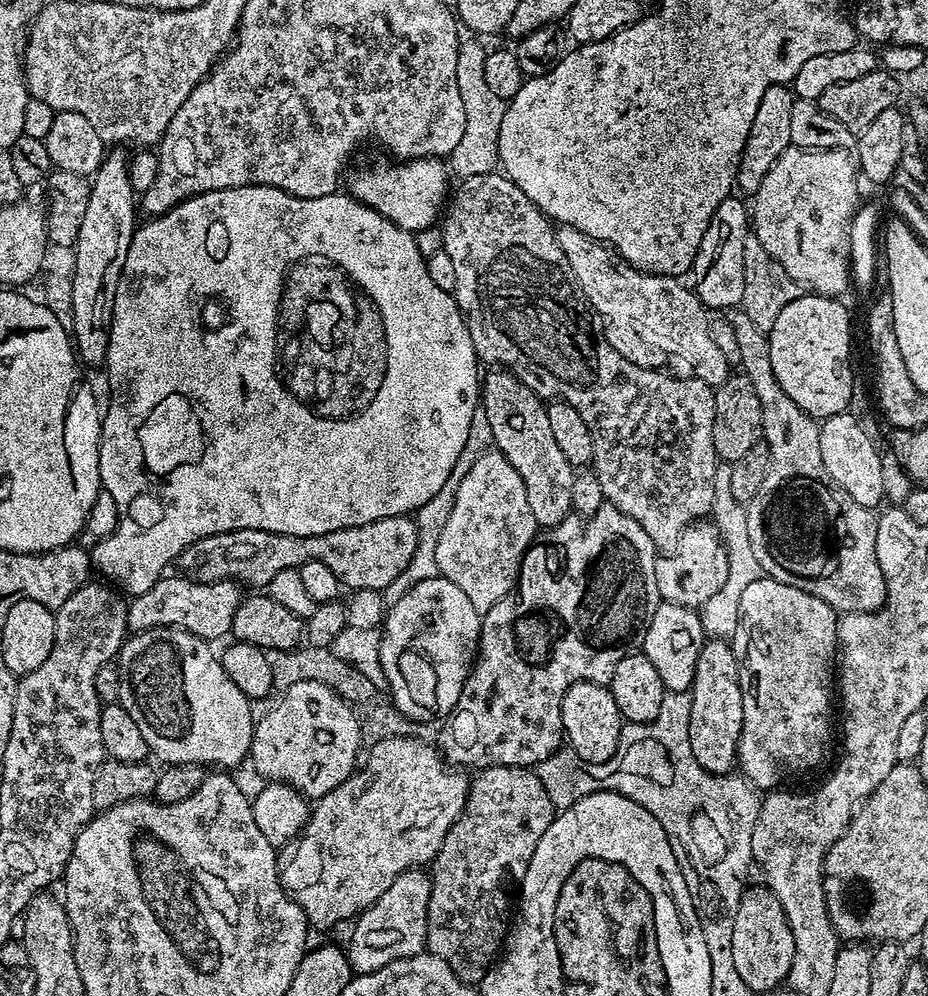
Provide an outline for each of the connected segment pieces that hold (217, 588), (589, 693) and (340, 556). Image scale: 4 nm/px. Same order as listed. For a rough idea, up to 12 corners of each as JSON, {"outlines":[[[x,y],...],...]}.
{"outlines":[[[165,575],[127,605],[129,629],[232,631],[241,585]],[[568,687],[560,703],[567,747],[591,764],[616,753],[626,723],[611,687]],[[391,516],[330,534],[270,534],[278,568],[322,562],[345,589],[385,590],[418,524]]]}

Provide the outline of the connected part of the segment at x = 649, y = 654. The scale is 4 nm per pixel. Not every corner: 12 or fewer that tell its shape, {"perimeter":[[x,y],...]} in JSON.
{"perimeter":[[653,607],[642,651],[667,691],[691,689],[699,611]]}

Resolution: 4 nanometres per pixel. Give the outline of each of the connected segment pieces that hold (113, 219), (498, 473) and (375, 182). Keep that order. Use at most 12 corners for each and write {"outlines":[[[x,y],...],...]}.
{"outlines":[[[129,157],[91,177],[74,245],[81,365],[108,358],[114,294],[136,233]],[[485,450],[439,525],[434,568],[474,610],[516,586],[538,525]],[[440,158],[372,164],[361,200],[407,232],[433,227],[450,172]]]}

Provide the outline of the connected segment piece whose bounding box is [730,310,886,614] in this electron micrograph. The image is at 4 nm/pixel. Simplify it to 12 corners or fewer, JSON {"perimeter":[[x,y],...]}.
{"perimeter":[[730,316],[768,471],[746,505],[763,575],[837,613],[884,607],[877,513],[822,462],[820,424]]}

